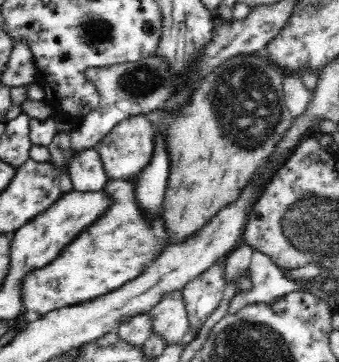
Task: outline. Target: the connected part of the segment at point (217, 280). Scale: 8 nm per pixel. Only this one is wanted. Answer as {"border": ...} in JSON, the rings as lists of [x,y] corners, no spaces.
{"border":[[[223,260],[189,282],[182,290],[188,324],[199,334],[204,321],[212,315],[223,300],[225,273]]]}

